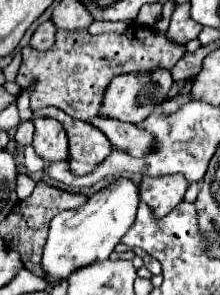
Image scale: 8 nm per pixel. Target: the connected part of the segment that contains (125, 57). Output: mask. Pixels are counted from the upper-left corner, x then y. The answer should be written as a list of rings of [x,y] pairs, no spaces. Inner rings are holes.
[[[130,26],[124,34],[100,34],[92,36],[86,30],[80,32],[56,32],[56,42],[50,50],[40,52],[30,46],[22,48],[24,58],[18,70],[16,82],[22,92],[30,86],[34,88],[30,94],[30,108],[46,108],[56,106],[64,110],[68,116],[78,120],[92,120],[98,112],[100,96],[108,82],[118,74],[128,72],[154,72],[158,68],[170,70],[186,52],[186,48],[174,48],[168,44],[164,34],[156,34],[152,28]]]

